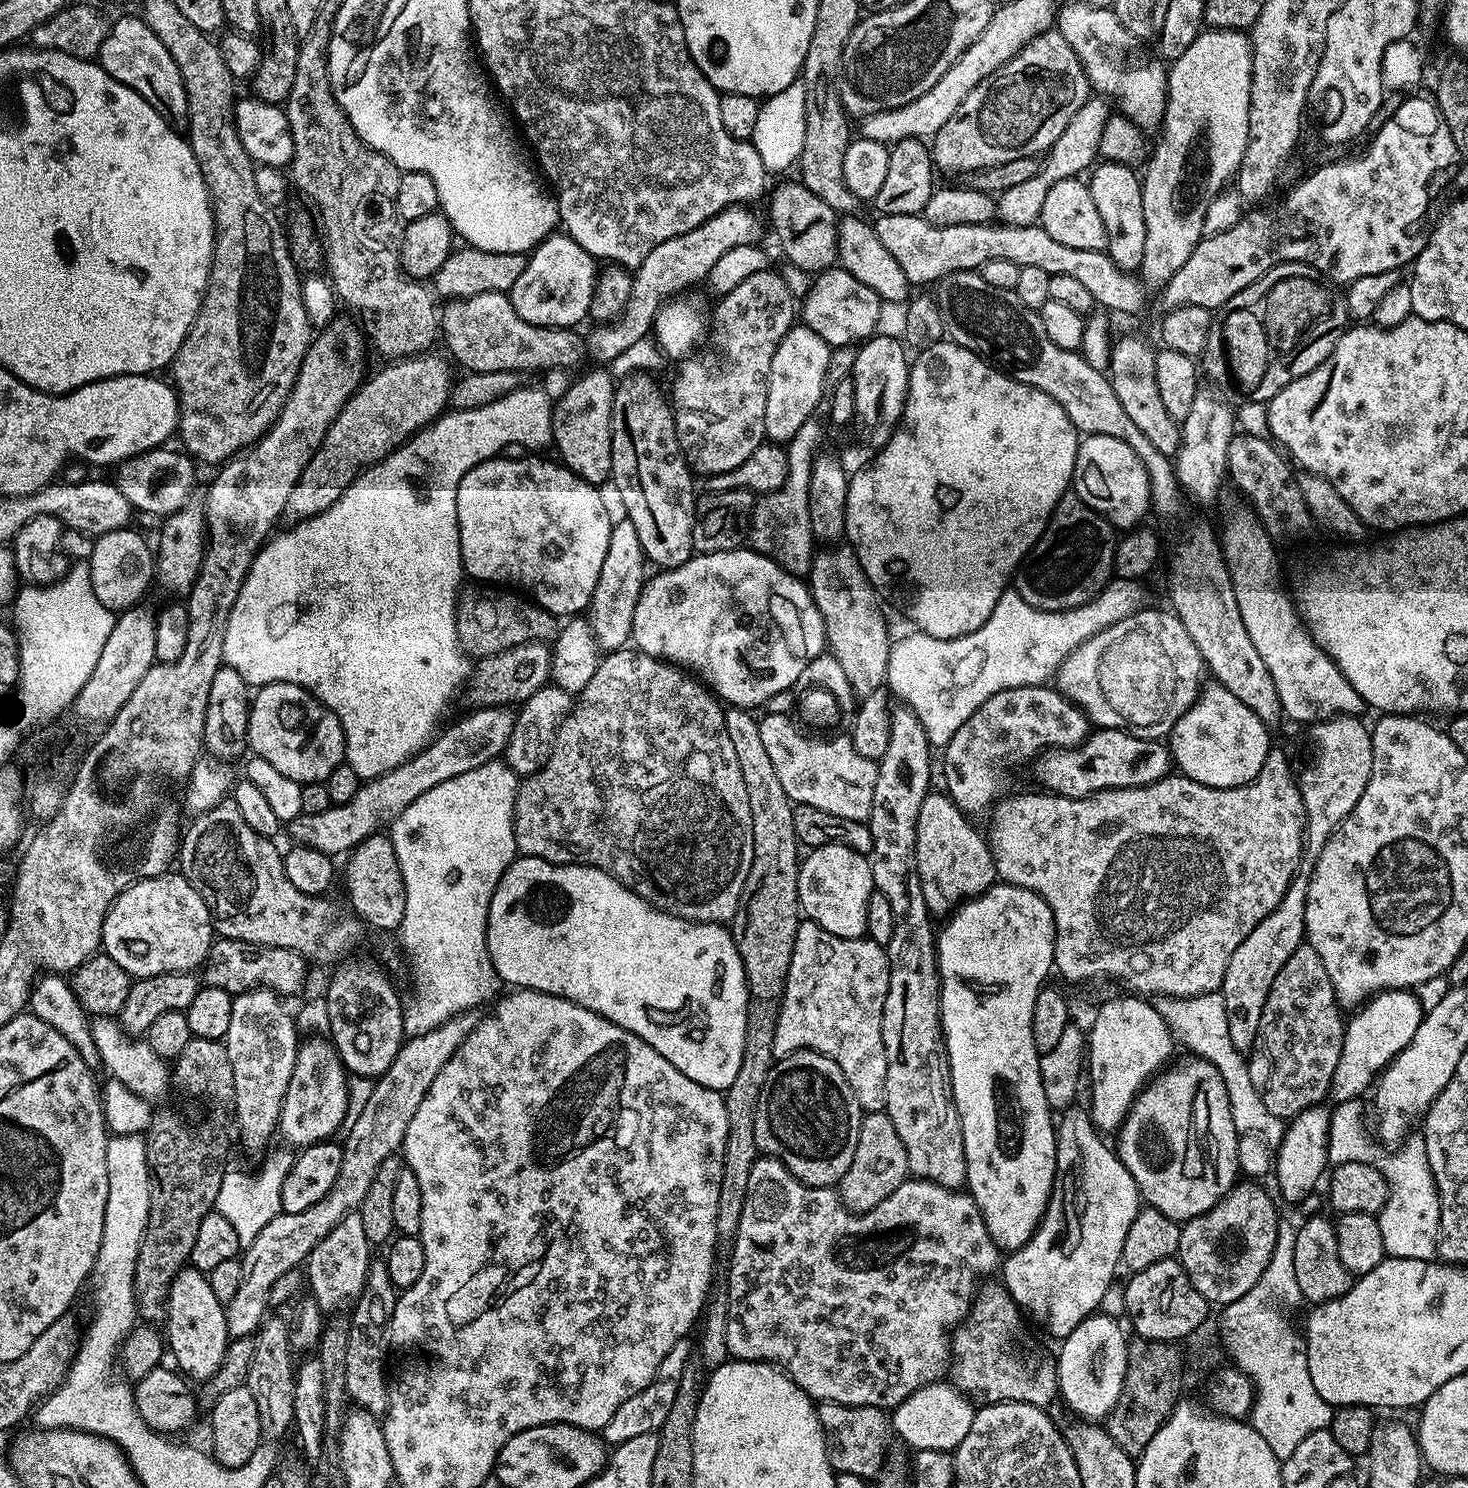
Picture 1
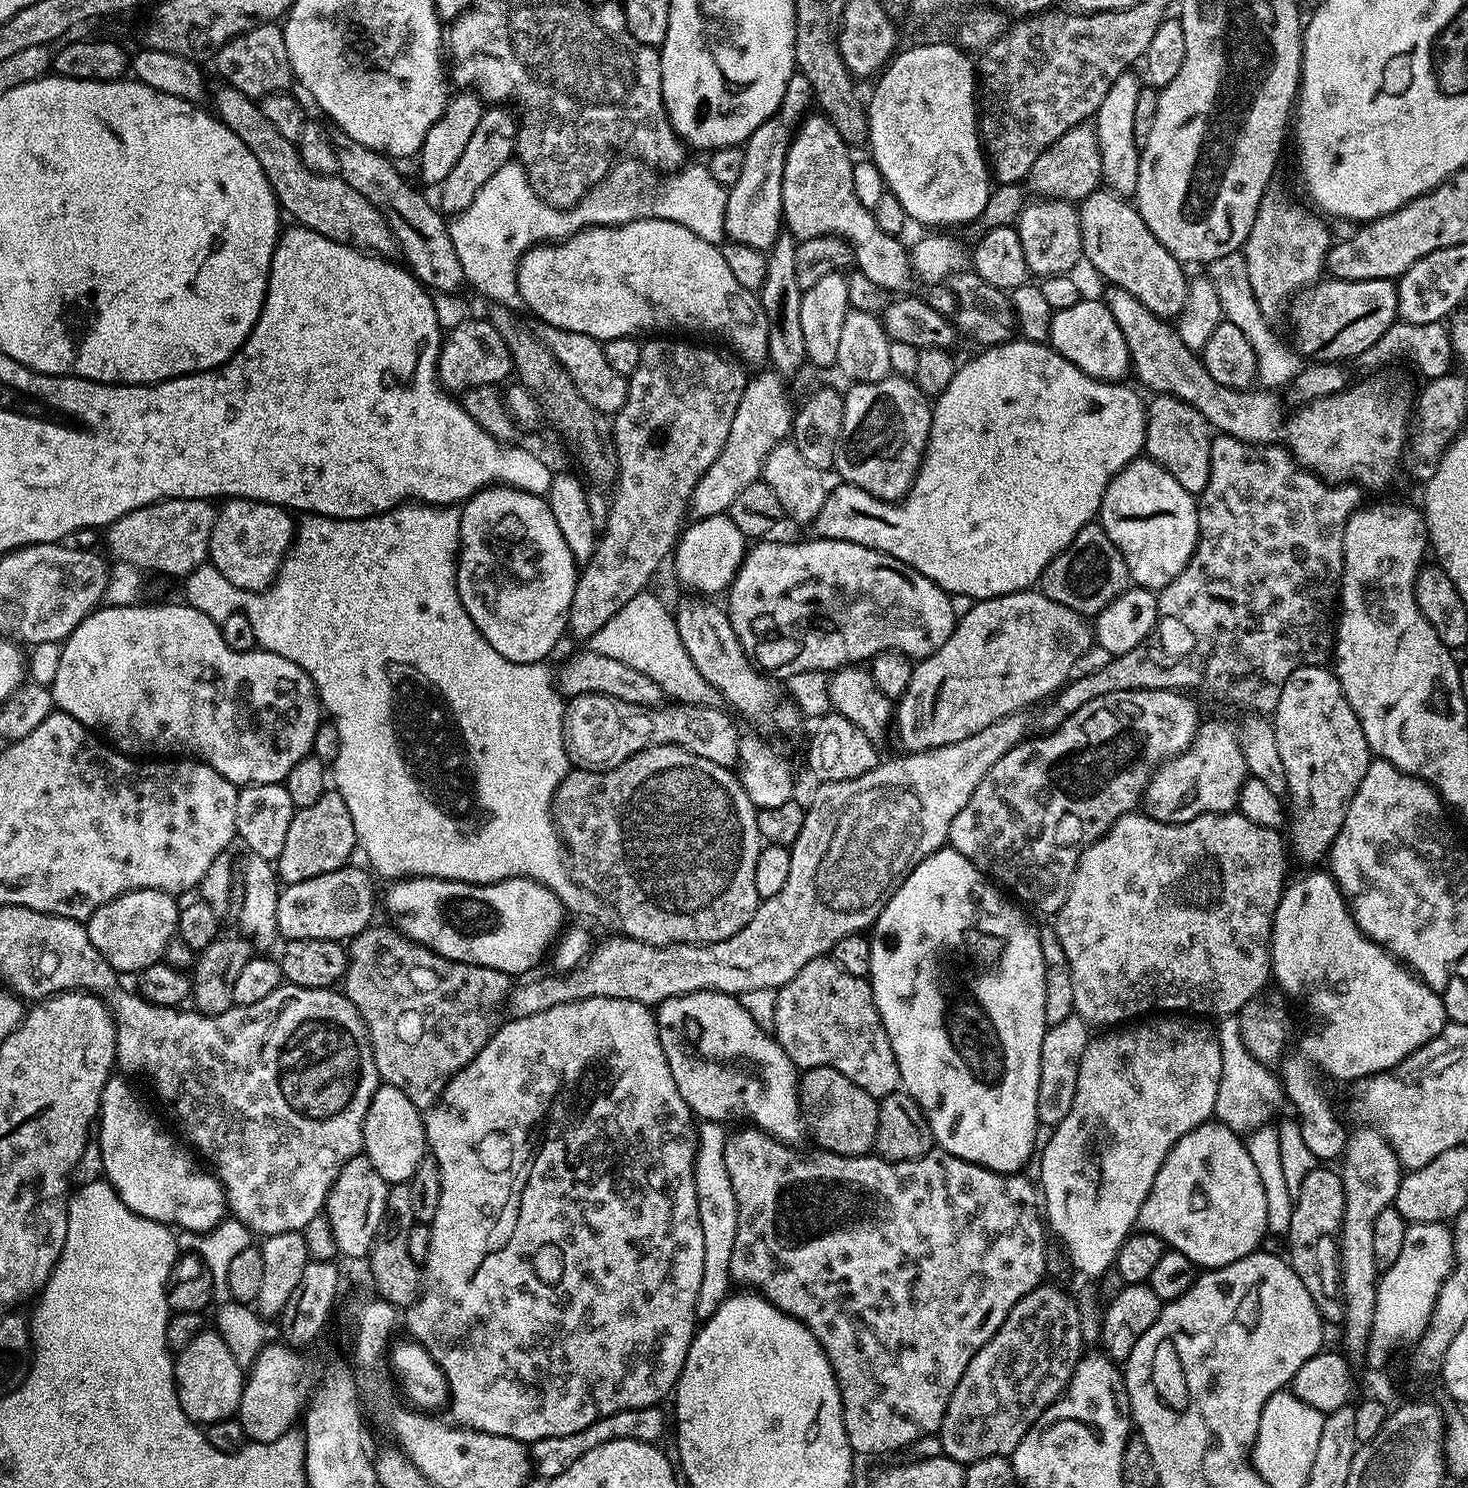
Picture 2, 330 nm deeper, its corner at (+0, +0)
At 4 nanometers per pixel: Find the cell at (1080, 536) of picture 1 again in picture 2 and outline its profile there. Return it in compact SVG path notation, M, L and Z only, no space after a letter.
M1089 522L1074 534L1068 545L1045 566L1038 581L1038 591L1064 606L1077 617L1095 617L1117 595L1129 587L1128 567L1120 551L1110 542L1099 523Z

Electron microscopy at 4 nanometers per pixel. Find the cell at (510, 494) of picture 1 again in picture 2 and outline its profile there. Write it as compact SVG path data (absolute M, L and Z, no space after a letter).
M488 486L477 492L475 496L468 497L460 514L460 550L456 561L456 589L466 614L470 614L474 626L478 626L486 642L490 642L490 646L494 646L494 650L498 650L502 658L519 664L538 664L547 661L546 658L551 654L552 647L559 642L560 635L565 635L568 607L572 605L577 579L578 561L570 554L570 546L566 546L566 538L562 538L562 530L558 530L558 522L543 495L525 492L521 488L511 486Z

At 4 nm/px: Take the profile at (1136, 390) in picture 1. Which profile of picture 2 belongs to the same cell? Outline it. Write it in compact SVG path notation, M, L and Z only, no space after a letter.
M1099 299L1081 300L1074 306L1052 314L1051 347L1055 348L1074 366L1078 366L1088 376L1105 382L1120 382L1130 372L1128 343L1114 314L1107 303Z

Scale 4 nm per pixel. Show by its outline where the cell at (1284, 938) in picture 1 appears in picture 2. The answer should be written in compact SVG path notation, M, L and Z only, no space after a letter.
M1324 666L1299 668L1288 675L1278 698L1272 729L1276 735L1280 759L1278 768L1281 773L1284 771L1284 780L1288 783L1288 804L1292 807L1292 817L1288 816L1286 820L1286 840L1290 845L1291 855L1293 852L1302 863L1316 866L1323 856L1325 859L1331 853L1338 830L1342 830L1346 810L1368 769L1370 749L1366 734L1362 734L1362 726L1344 696L1344 691L1340 689L1340 681Z

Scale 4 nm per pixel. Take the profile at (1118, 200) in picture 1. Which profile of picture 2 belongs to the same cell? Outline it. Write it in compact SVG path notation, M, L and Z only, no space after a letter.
M1135 71L1123 72L1110 86L1106 98L1102 98L1100 108L1094 117L1096 144L1100 148L1100 175L1107 191L1121 197L1135 197L1138 186L1138 166L1140 165L1140 148L1134 138L1134 105L1138 103L1138 94L1142 80Z

